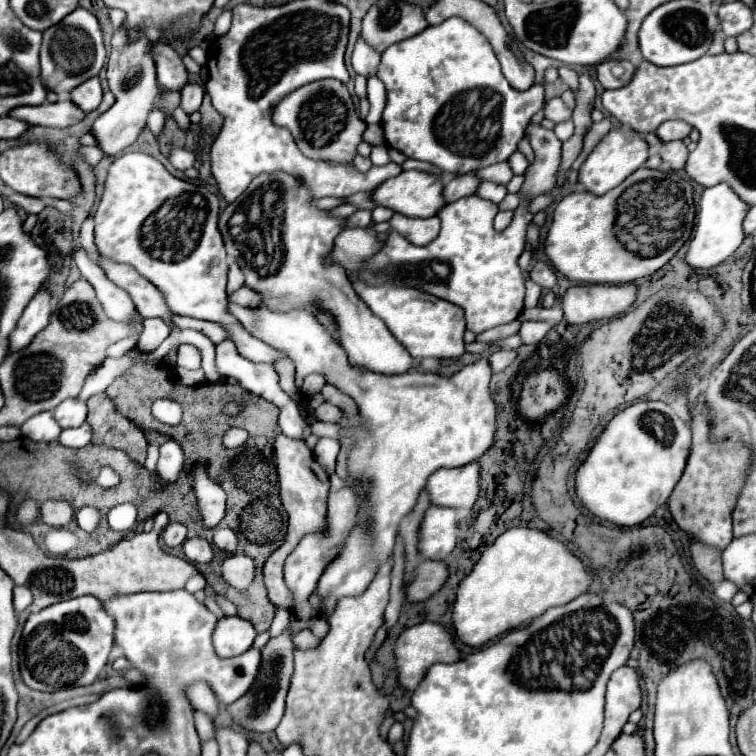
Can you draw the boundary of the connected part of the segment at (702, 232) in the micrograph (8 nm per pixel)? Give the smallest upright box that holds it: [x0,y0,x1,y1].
[684,183,748,269]

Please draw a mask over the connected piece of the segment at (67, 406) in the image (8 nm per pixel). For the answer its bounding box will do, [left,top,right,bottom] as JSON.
[54,399,86,429]

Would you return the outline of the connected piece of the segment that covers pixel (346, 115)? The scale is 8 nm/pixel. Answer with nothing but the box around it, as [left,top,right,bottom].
[272,79,366,163]

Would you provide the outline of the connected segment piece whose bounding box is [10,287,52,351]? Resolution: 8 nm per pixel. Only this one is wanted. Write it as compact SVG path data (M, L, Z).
M42 287L36 297L24 309L16 331L10 335L10 351L24 349L38 331L42 331L52 315L52 295L48 287Z

